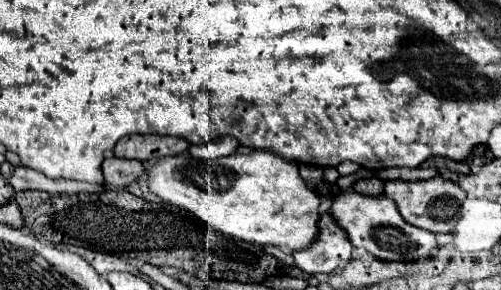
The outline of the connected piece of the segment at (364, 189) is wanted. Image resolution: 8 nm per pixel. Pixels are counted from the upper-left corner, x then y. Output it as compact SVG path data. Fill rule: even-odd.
M373 177L373 179L361 179L361 181L355 183L353 189L355 189L357 193L361 193L361 195L371 195L371 197L375 197L375 195L381 195L381 193L383 193L383 181L377 179L377 177Z

